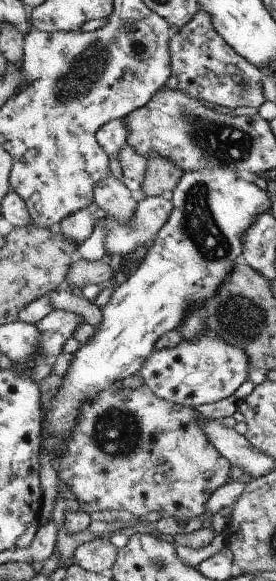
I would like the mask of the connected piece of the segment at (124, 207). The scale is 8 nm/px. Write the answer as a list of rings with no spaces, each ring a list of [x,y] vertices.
[[[109,175],[94,186],[93,192],[94,201],[102,214],[112,216],[122,224],[126,224],[135,214],[138,198],[121,179]]]

